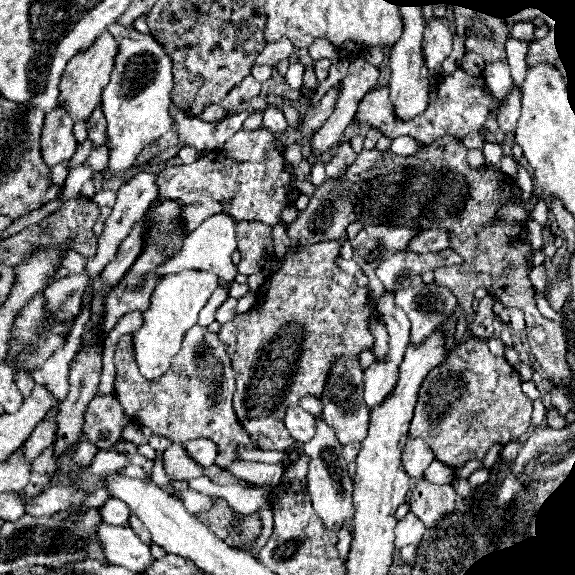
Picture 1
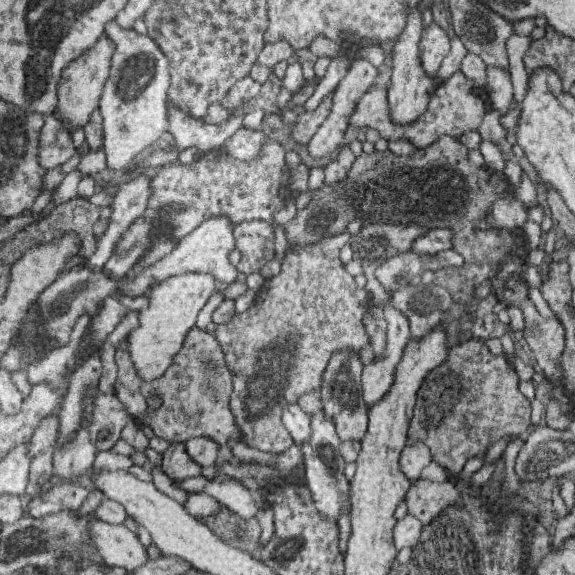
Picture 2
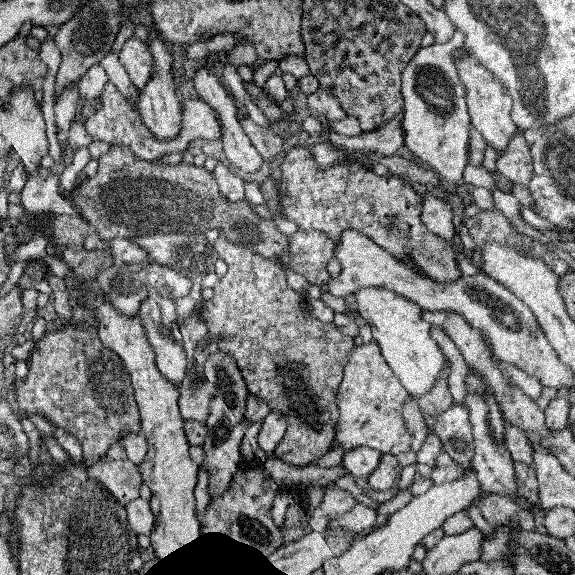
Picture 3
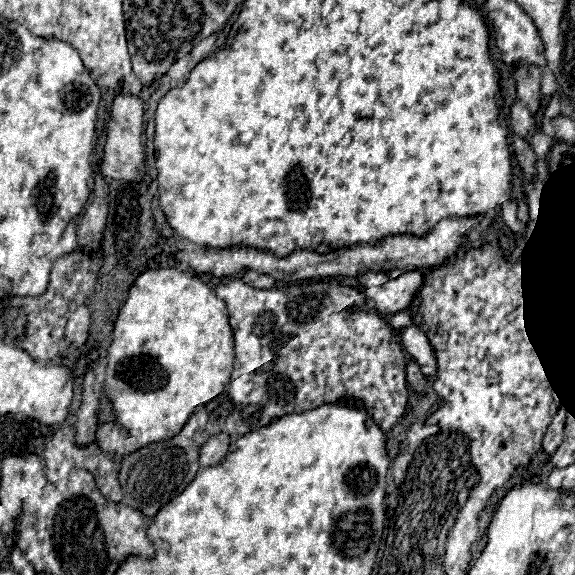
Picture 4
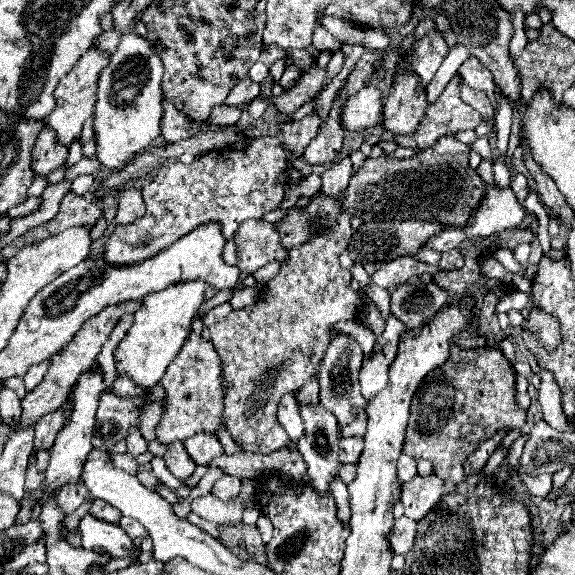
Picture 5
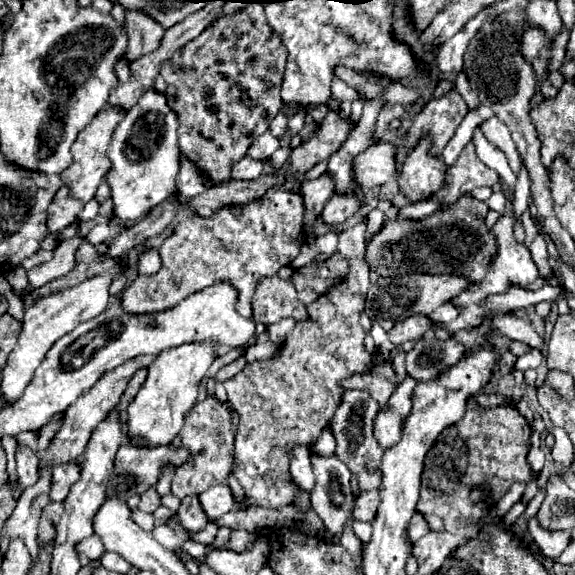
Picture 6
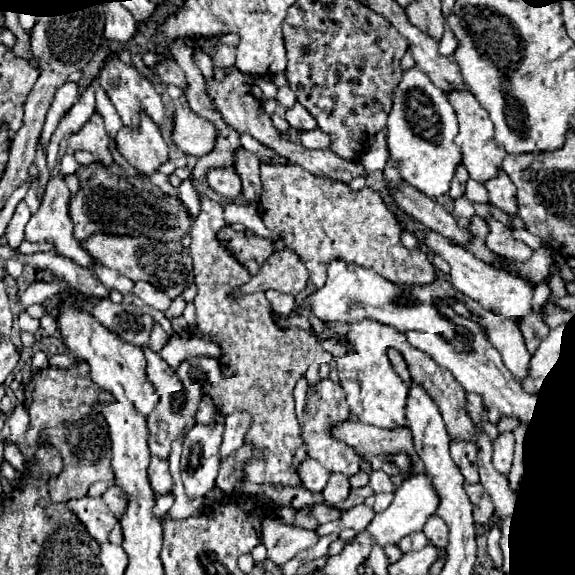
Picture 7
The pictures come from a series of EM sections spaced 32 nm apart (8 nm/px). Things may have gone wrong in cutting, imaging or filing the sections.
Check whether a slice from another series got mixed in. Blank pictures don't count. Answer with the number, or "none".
4

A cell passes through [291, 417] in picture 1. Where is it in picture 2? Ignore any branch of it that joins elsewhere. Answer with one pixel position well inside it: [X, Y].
[296, 420]

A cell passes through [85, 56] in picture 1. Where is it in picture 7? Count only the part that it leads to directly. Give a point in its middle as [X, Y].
[482, 158]

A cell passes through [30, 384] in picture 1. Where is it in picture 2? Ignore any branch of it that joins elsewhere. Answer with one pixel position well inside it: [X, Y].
[21, 380]

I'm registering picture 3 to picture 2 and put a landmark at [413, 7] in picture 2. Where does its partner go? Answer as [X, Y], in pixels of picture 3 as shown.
[154, 17]

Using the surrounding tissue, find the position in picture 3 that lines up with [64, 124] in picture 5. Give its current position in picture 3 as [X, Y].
[503, 136]

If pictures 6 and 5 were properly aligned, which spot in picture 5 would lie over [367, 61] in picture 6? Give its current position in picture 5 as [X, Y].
[347, 5]

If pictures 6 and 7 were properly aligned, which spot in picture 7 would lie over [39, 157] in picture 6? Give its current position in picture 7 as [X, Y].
[524, 136]

